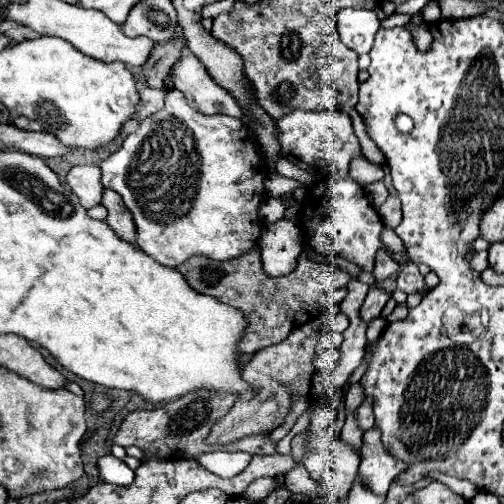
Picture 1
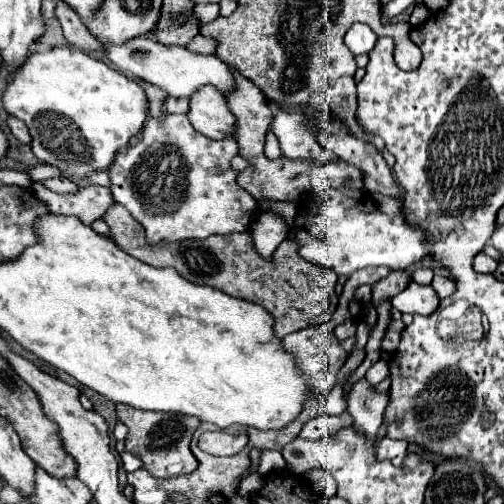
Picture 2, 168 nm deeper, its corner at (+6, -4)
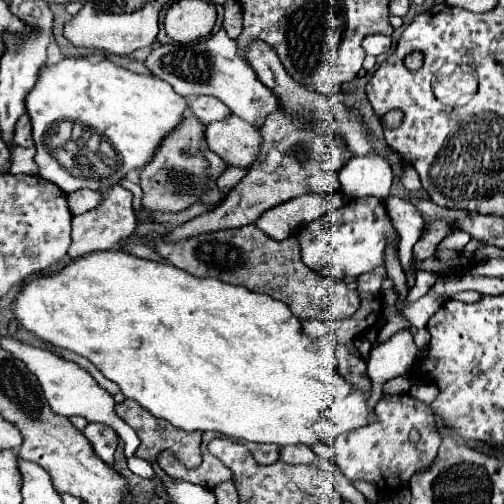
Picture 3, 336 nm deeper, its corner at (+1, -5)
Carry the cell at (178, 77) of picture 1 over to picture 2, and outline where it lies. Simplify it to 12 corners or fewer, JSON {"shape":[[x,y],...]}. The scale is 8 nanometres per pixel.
{"shape":[[202,88],[188,120],[212,140],[234,138],[226,98]]}

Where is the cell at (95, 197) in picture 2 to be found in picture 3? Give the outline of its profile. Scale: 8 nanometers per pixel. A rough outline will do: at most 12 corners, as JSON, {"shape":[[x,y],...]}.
{"shape":[[103,189],[95,209],[73,217],[67,255],[115,249],[137,225],[133,193]]}

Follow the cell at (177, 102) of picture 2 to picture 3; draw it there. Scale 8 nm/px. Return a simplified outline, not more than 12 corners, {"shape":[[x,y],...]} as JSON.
{"shape":[[215,97],[189,99],[187,107],[203,125],[231,113]]}

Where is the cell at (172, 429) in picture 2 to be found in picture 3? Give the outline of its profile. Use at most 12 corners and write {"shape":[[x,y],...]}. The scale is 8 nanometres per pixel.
{"shape":[[125,399],[115,413],[141,445],[137,457],[157,465],[173,453],[187,469],[201,463],[201,431],[175,429]]}

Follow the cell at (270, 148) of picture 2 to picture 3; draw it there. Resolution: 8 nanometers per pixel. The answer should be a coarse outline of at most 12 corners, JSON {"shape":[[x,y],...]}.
{"shape":[[225,29],[157,45],[151,73],[179,95],[211,95],[263,125],[277,97]]}

